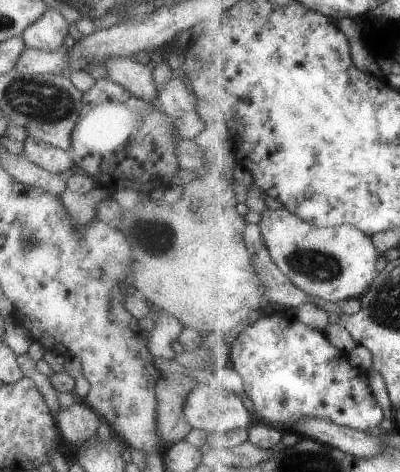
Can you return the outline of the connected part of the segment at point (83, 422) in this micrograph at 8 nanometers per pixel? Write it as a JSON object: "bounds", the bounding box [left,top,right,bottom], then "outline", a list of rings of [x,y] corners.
{"bounds":[56,400,101,447],"outline":[[[78,400],[70,408],[61,408],[56,418],[62,440],[79,447],[97,436],[101,419],[84,401]]]}

